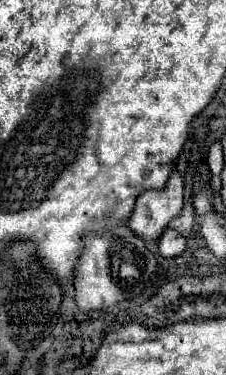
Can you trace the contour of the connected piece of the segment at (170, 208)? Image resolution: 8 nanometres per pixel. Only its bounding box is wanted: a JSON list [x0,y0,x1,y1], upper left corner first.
[129,171,183,241]

